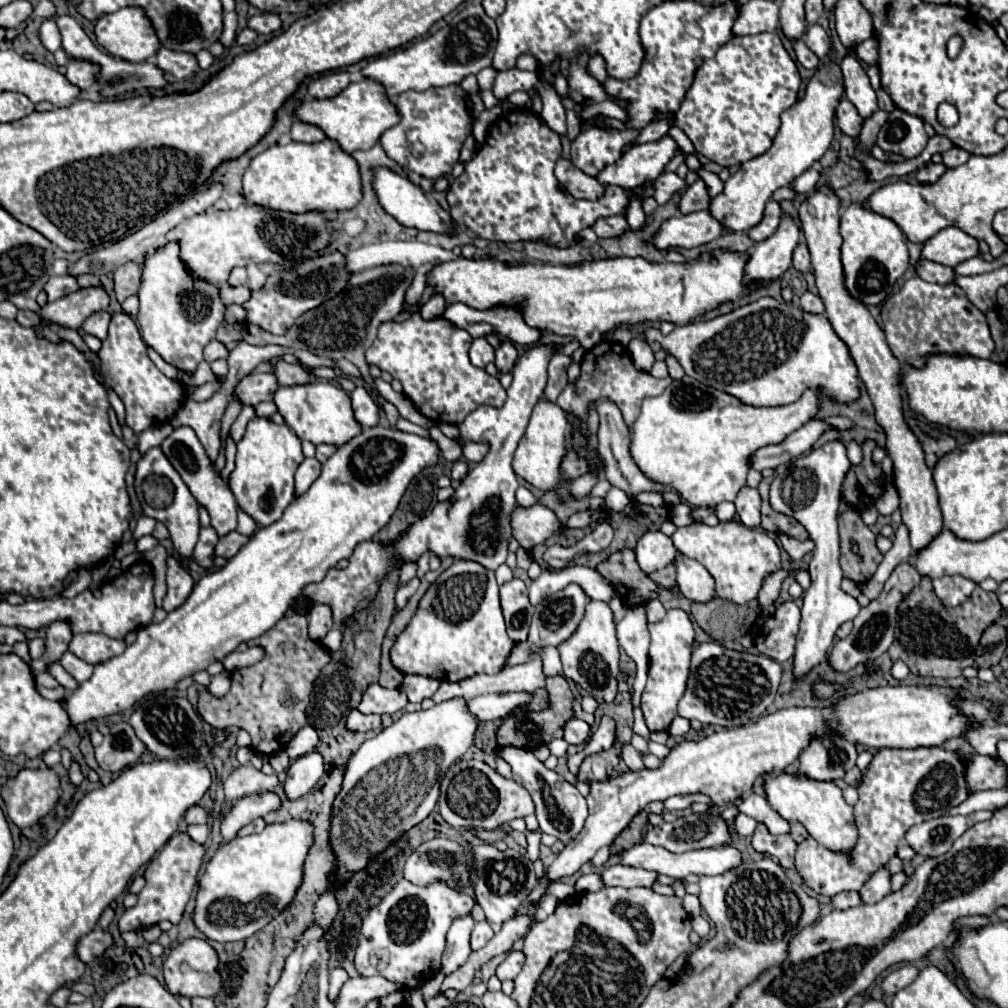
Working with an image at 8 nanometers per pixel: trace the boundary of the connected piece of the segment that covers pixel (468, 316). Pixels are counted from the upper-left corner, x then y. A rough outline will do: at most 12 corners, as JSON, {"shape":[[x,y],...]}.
{"shape":[[457,302],[443,316],[473,338],[497,332],[533,346],[541,340],[517,308],[471,310]]}

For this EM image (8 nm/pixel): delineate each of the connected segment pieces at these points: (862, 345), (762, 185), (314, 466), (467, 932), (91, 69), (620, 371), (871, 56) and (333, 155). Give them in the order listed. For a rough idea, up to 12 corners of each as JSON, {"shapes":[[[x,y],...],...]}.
{"shapes":[[[839,200],[799,208],[819,296],[887,432],[913,552],[943,530],[933,472],[901,412],[901,364],[845,292]],[[823,64],[781,114],[773,146],[711,200],[729,232],[763,220],[773,192],[821,160],[843,98]],[[305,458],[295,474],[295,492],[303,494],[319,476],[317,458]],[[459,916],[447,932],[443,974],[455,972],[471,954],[473,916]],[[70,58],[65,76],[79,90],[95,84],[97,66]],[[627,348],[587,350],[581,376],[557,404],[581,420],[587,404],[611,398],[633,424],[641,402],[673,382],[633,366]],[[877,40],[861,42],[855,54],[869,66],[877,62]],[[291,142],[243,174],[251,204],[349,210],[357,162],[337,142]]]}

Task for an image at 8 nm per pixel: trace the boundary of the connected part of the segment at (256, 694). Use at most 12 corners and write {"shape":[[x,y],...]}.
{"shape":[[285,614],[249,640],[263,660],[223,698],[199,690],[215,728],[247,730],[253,752],[285,750],[329,652]]}

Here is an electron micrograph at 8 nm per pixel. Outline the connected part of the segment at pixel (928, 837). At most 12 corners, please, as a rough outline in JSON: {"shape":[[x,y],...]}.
{"shape":[[993,812],[939,816],[909,828],[917,854],[941,856]]}

